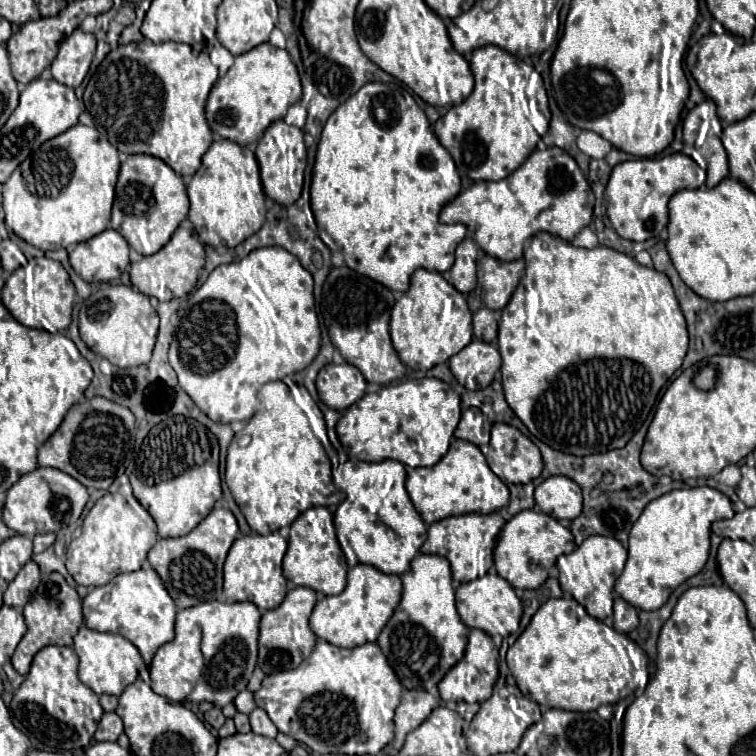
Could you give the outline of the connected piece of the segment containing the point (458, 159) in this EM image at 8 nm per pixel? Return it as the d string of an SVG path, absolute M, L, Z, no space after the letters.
M496 45L476 49L470 69L476 79L474 91L462 105L452 107L434 123L434 133L452 155L460 175L474 181L498 181L518 169L548 131L548 97L541 75Z

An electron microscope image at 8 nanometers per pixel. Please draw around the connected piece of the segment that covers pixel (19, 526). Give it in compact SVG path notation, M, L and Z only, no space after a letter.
M36 467L34 471L22 475L6 493L2 521L20 535L34 537L38 533L60 531L62 527L76 523L88 503L88 491L80 481L68 473L52 467Z

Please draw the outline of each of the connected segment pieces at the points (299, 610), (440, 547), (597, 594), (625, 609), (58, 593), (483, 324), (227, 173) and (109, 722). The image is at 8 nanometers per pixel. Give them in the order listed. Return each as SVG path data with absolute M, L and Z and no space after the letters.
M294 587L292 591L288 591L280 607L270 609L262 615L258 637L258 665L266 675L296 669L296 665L300 665L312 653L316 635L312 633L308 619L314 605L316 605L316 591L308 587Z
M468 513L458 517L446 517L442 521L436 521L428 529L428 539L422 545L422 553L432 553L446 557L450 561L452 577L460 583L474 581L476 577L484 576L492 567L492 549L496 545L496 535L500 533L504 525L504 519L500 513L480 515L480 513Z
M592 535L584 539L580 547L576 547L568 555L560 555L556 561L556 567L560 571L560 587L562 591L570 593L580 605L584 605L586 613L594 619L608 621L612 617L612 595L614 595L614 583L620 577L624 563L626 563L626 549L616 541L614 537L600 537Z
M622 597L614 599L612 627L618 633L628 633L628 631L634 631L638 627L638 611L630 603L626 603Z
M50 573L50 575L42 577L36 595L24 607L24 619L26 619L28 631L12 655L12 665L22 675L28 673L34 655L42 647L46 647L46 645L68 645L68 647L72 647L72 637L74 637L74 633L78 633L78 627L84 623L82 601L80 601L76 589L72 589L60 573Z
M482 307L474 313L474 337L480 341L494 341L496 339L496 319L494 319L494 311L490 311L488 307Z
M220 139L210 145L210 149L202 157L200 169L194 173L188 183L188 199L190 213L196 235L202 245L210 247L236 247L250 235L254 235L264 219L264 191L260 183L260 169L256 155L234 141Z
M104 713L94 733L96 741L116 741L124 731L124 725L116 713Z

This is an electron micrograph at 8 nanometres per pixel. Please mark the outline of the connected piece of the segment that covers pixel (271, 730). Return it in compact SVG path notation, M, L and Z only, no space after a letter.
M254 709L250 713L250 725L252 725L252 731L256 735L264 735L264 737L276 737L278 735L278 729L274 727L274 723L270 721L270 717L264 713L264 709Z

